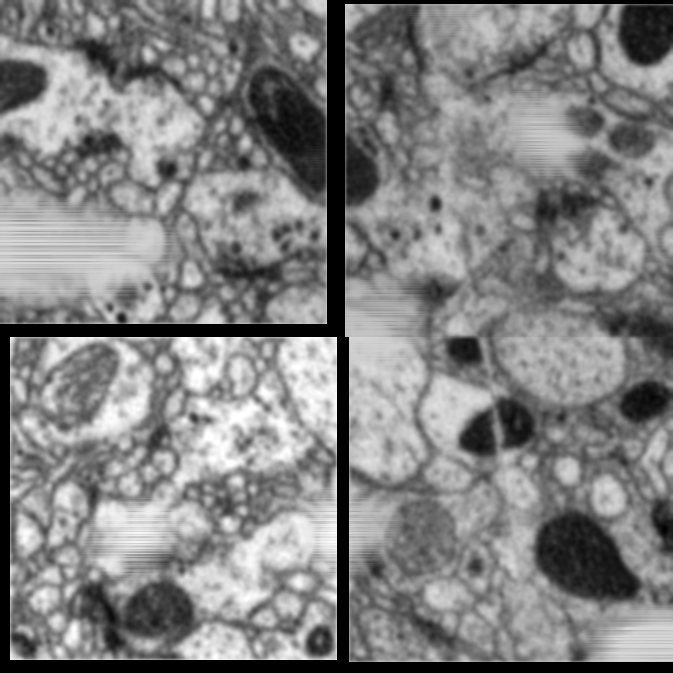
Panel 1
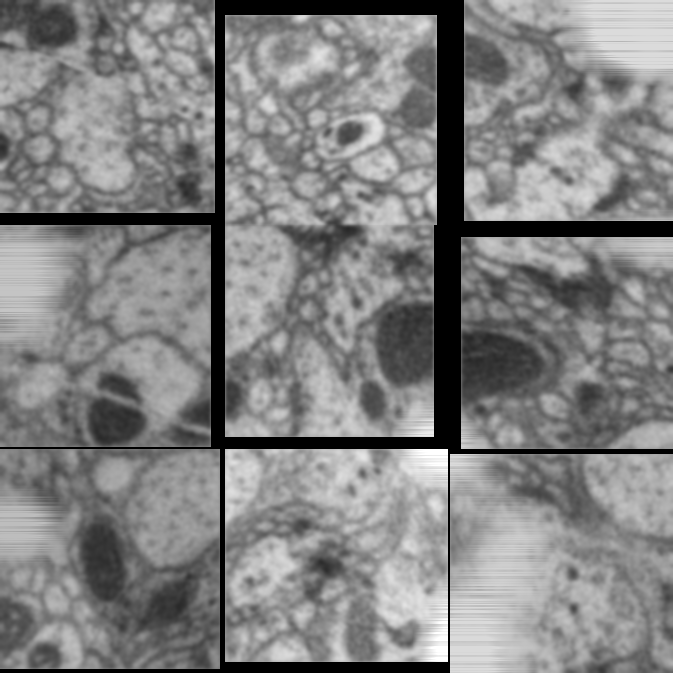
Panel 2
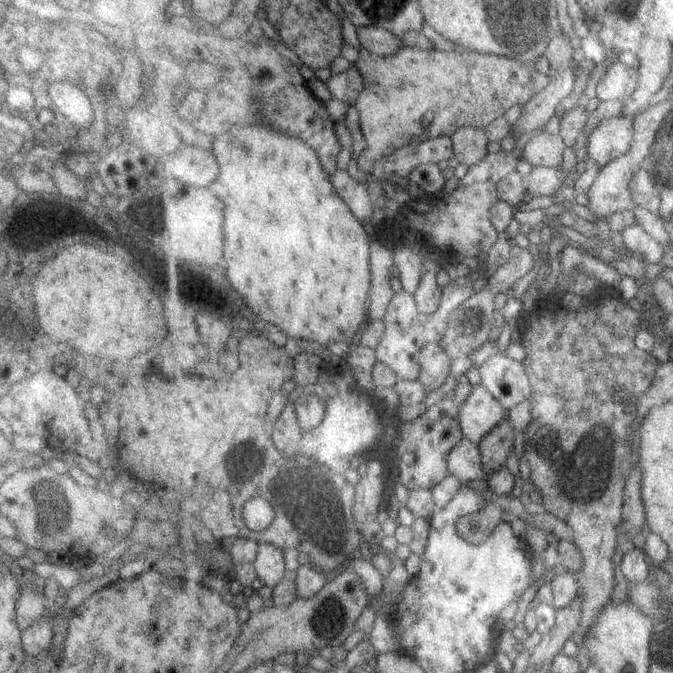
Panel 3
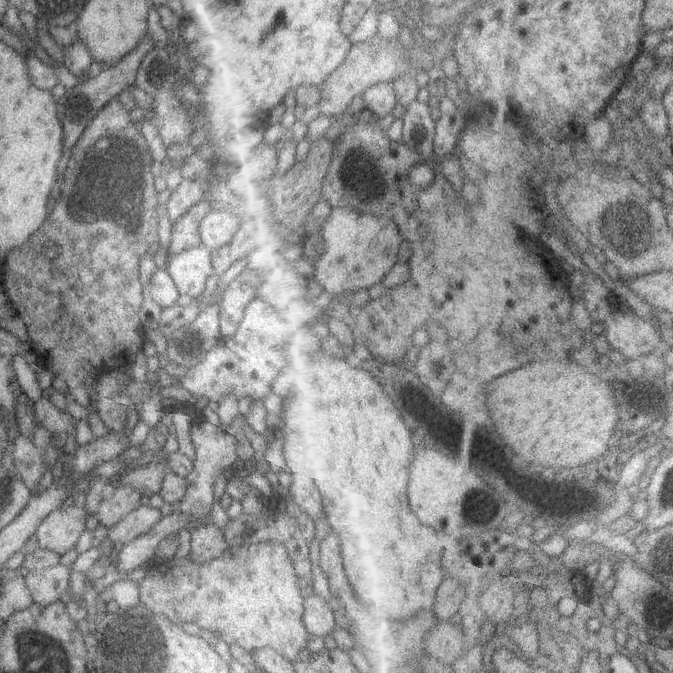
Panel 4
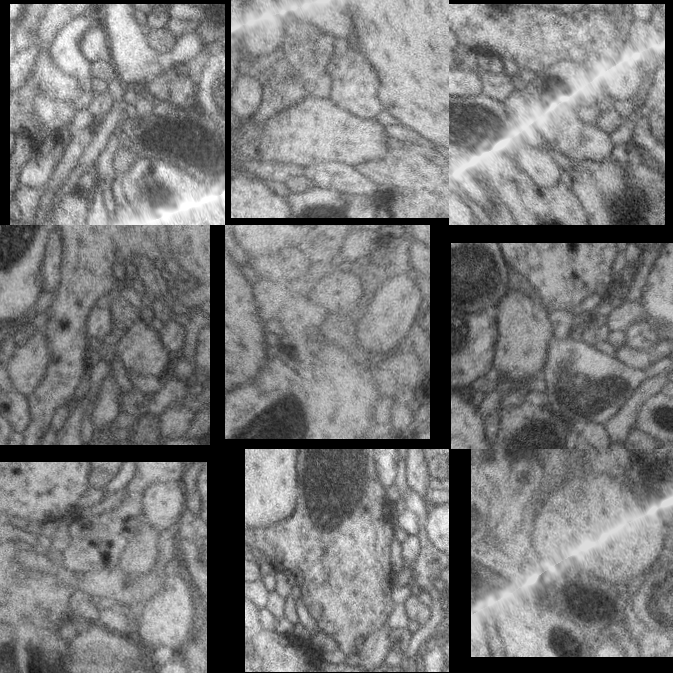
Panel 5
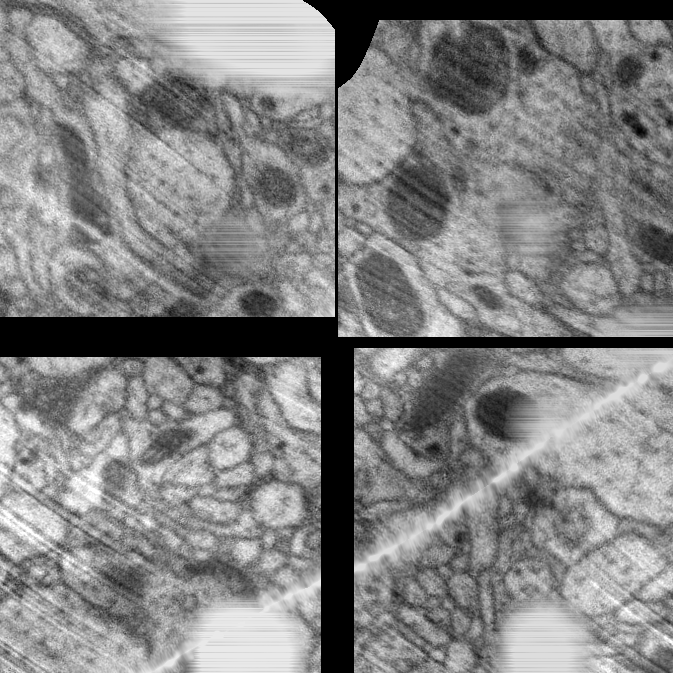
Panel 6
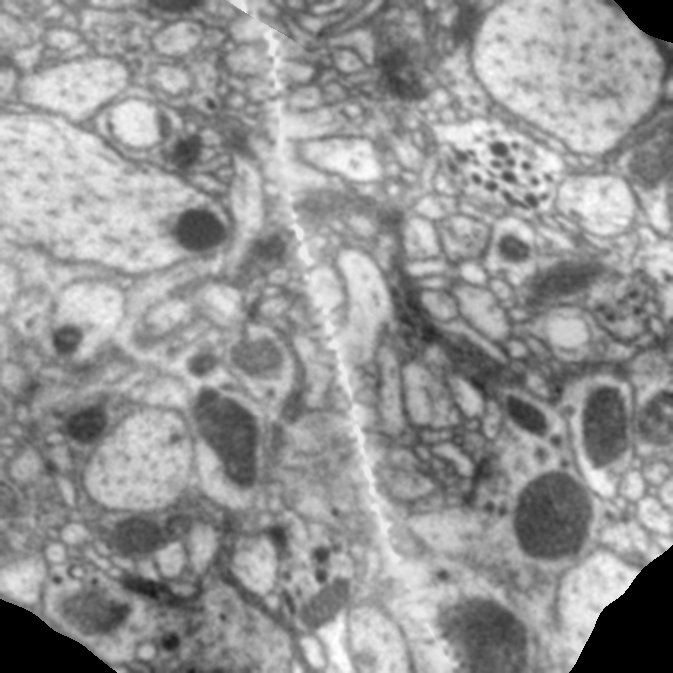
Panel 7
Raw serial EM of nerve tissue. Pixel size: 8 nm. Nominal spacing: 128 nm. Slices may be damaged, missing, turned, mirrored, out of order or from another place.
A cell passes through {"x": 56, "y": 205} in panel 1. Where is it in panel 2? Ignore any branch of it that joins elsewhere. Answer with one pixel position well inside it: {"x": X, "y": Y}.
{"x": 427, "y": 81}

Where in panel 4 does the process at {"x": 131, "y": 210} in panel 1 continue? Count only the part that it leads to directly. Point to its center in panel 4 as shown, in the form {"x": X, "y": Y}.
{"x": 213, "y": 230}

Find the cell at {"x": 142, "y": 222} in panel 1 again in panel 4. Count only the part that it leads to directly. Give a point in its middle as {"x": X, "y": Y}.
{"x": 187, "y": 272}

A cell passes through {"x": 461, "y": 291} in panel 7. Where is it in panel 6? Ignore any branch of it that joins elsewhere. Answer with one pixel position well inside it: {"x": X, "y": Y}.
{"x": 163, "y": 378}

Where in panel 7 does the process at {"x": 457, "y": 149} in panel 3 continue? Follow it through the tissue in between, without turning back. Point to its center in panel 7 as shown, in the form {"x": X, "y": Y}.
{"x": 177, "y": 38}

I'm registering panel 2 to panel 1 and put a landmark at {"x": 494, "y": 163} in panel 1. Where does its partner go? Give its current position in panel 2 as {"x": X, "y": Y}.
{"x": 394, "y": 521}

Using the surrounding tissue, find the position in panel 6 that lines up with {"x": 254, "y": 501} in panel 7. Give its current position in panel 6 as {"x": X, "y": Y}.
{"x": 55, "y": 118}

